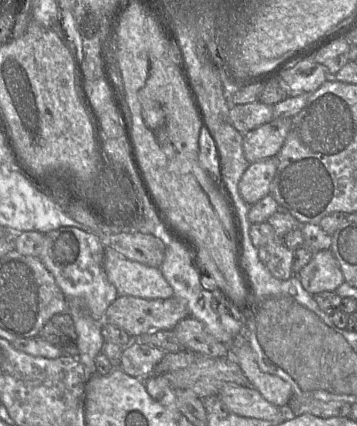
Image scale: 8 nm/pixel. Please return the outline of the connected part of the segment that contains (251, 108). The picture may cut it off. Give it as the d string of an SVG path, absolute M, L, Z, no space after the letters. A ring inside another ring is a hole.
M260 101L234 105L229 111L230 123L241 134L246 134L273 120L273 106Z

